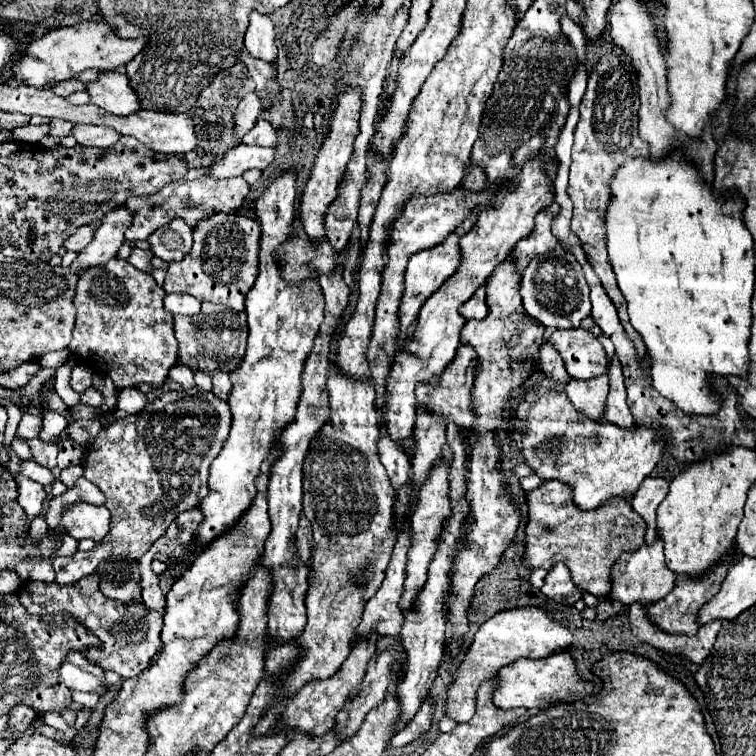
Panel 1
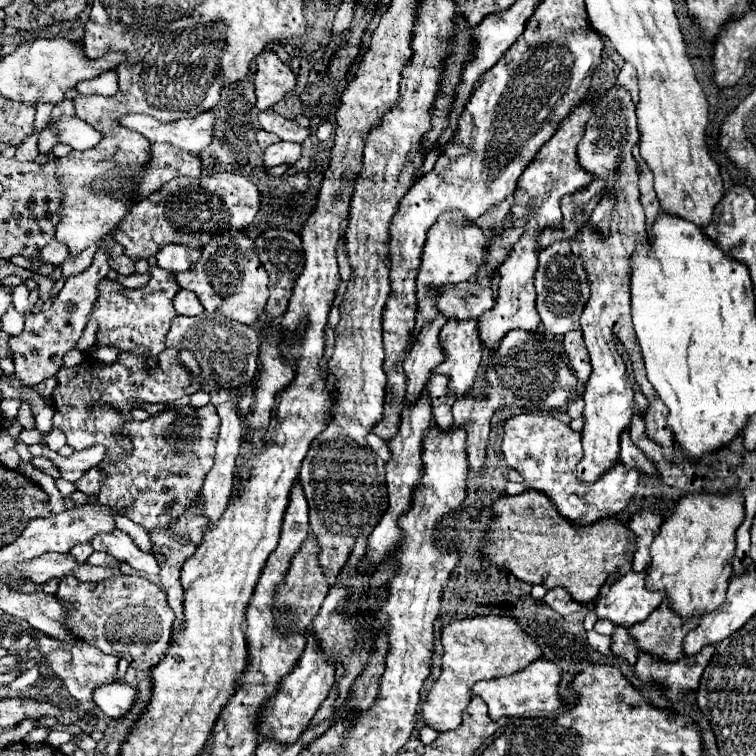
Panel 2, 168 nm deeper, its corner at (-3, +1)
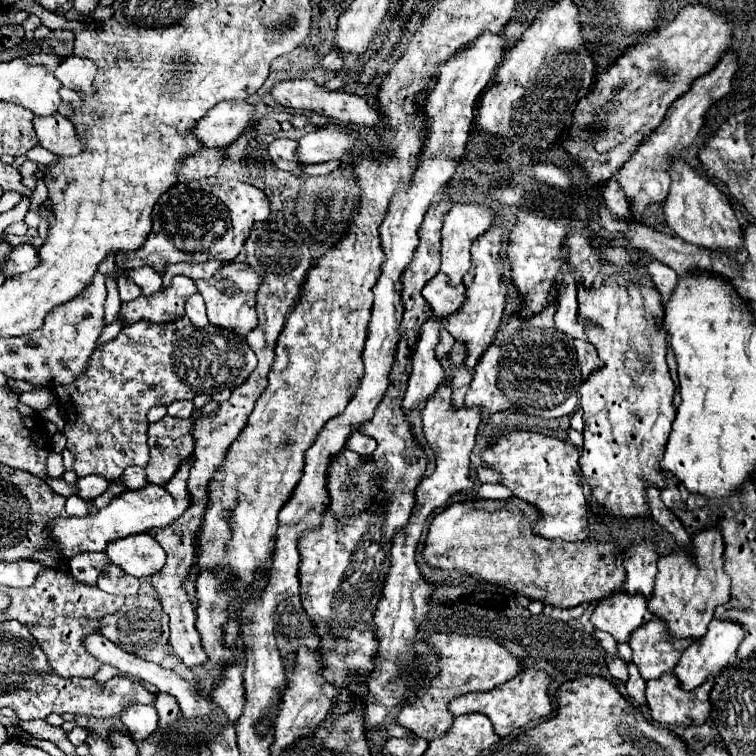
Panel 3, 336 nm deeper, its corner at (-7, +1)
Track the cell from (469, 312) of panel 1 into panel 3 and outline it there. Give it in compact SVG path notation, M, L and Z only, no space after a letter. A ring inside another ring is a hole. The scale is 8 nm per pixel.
M438 272L423 288L422 295L427 303L434 308L434 318L444 320L452 312L460 310L466 300L464 284L450 286L448 278Z

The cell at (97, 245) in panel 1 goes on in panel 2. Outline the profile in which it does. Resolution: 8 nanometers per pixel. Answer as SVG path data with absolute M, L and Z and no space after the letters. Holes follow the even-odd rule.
M114 234L102 238L92 266L88 270L84 270L82 274L70 276L66 280L64 288L60 290L58 298L40 316L38 314L24 314L26 316L24 332L20 336L12 336L8 340L8 350L12 352L14 372L16 372L16 378L22 384L36 386L42 380L52 378L60 370L64 354L70 352L76 346L76 342L80 340L80 334L88 324L88 316L92 314L92 308L94 308L94 302L96 302L96 296L98 296L98 282L102 278L106 278L106 274L110 272L108 262L106 262L108 256L104 254L104 248L110 248L114 244L112 236Z

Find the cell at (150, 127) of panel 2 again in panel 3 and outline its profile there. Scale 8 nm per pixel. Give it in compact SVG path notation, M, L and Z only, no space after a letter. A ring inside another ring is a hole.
M244 100L220 102L192 126L192 134L204 148L226 148L242 134L250 118L252 106Z

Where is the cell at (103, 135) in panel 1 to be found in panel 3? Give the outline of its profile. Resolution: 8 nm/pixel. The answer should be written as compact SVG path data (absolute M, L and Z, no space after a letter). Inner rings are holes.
M56 114L48 118L34 118L38 144L58 156L78 156L84 150L82 138L76 134L74 124Z

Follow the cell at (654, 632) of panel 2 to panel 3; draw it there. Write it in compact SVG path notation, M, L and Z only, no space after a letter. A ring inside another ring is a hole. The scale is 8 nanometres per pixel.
M652 618L648 624L632 632L628 644L642 678L652 680L664 672L672 672L680 660L680 654L692 644L692 640L670 636L664 620Z

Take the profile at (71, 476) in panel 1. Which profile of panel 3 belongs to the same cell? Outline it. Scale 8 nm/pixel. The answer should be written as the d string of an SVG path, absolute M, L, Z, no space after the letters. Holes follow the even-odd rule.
M130 466L130 468L126 468L126 470L124 470L124 474L122 474L118 480L114 480L114 482L122 484L122 486L124 486L124 488L128 488L128 490L142 488L142 486L146 484L144 468L140 468L140 466Z

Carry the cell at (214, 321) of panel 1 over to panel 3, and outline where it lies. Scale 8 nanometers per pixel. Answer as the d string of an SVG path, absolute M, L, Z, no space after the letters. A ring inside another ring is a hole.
M186 316L174 320L172 324L148 324L140 320L128 328L122 328L122 332L102 348L96 348L96 352L88 360L88 368L80 376L76 376L72 384L54 388L58 410L66 418L62 432L68 440L66 448L74 456L76 476L96 474L106 480L116 480L116 476L120 476L120 472L124 472L124 468L128 466L146 466L150 460L147 444L149 423L146 414L152 406L168 406L176 400L192 400L196 394L214 394L228 390L228 376L232 376L232 368L240 364L240 384L248 380L248 374L256 368L256 356L248 358L246 350L238 350L250 348L244 338L240 338L238 344L228 344L228 364L226 354L210 350L204 344L228 344L228 338L224 338L224 342L216 342L212 332L198 332L198 328L194 328L192 332L192 322Z

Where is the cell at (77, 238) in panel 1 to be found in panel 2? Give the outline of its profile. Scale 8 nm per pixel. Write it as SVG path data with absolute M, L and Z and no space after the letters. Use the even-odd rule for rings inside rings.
M52 240L48 246L40 250L40 258L46 258L46 264L52 264L54 268L58 268L68 258L68 248L62 242Z

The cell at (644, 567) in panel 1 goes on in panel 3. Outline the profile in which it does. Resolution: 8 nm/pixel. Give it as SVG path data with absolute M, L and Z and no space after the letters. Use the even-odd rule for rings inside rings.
M614 592L598 602L590 622L594 628L610 632L616 642L626 642L630 634L642 624L650 622L654 614L646 606L646 596L636 592Z

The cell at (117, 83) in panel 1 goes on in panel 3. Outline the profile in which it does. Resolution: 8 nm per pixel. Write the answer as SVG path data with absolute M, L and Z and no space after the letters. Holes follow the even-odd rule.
M66 56L62 64L56 68L56 78L62 82L64 88L74 92L82 92L86 96L94 94L92 86L92 60L80 56Z

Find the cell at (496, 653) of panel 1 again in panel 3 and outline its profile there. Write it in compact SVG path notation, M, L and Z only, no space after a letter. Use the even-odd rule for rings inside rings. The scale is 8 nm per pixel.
M432 634L428 642L434 646L436 654L440 656L440 672L430 680L426 694L416 698L410 706L404 706L398 714L398 724L412 730L416 736L432 742L434 738L444 736L450 726L454 724L454 714L450 712L448 704L464 696L468 692L490 690L506 680L512 680L522 672L522 660L506 650L500 642L492 638L480 638L474 634Z

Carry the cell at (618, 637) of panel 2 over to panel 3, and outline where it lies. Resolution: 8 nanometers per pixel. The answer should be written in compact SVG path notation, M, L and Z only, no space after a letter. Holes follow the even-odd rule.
M628 662L628 682L626 682L626 690L628 690L628 696L634 698L638 704L646 704L644 700L644 688L646 688L646 682L644 678L640 676L638 668L634 662Z

